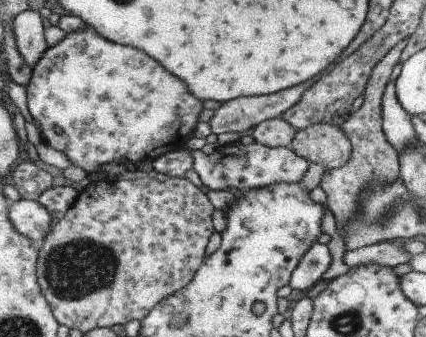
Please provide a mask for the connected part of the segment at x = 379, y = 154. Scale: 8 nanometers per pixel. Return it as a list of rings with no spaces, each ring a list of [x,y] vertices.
[[[406,39],[397,42],[371,70],[363,90],[362,105],[354,113],[351,113],[347,121],[344,121],[340,127],[346,137],[350,139],[351,156],[341,167],[328,168],[322,175],[319,186],[326,194],[327,209],[334,216],[336,228],[339,230],[344,230],[347,224],[357,217],[361,190],[364,191],[369,182],[378,182],[382,186],[388,186],[389,182],[394,182],[399,177],[397,152],[388,144],[381,129],[381,96],[391,77],[392,67],[399,60],[402,49],[405,47],[405,41]]]

